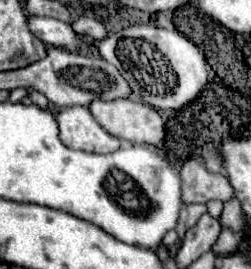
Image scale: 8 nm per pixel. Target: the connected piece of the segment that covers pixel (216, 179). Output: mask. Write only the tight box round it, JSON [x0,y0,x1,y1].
[181,160,233,202]

